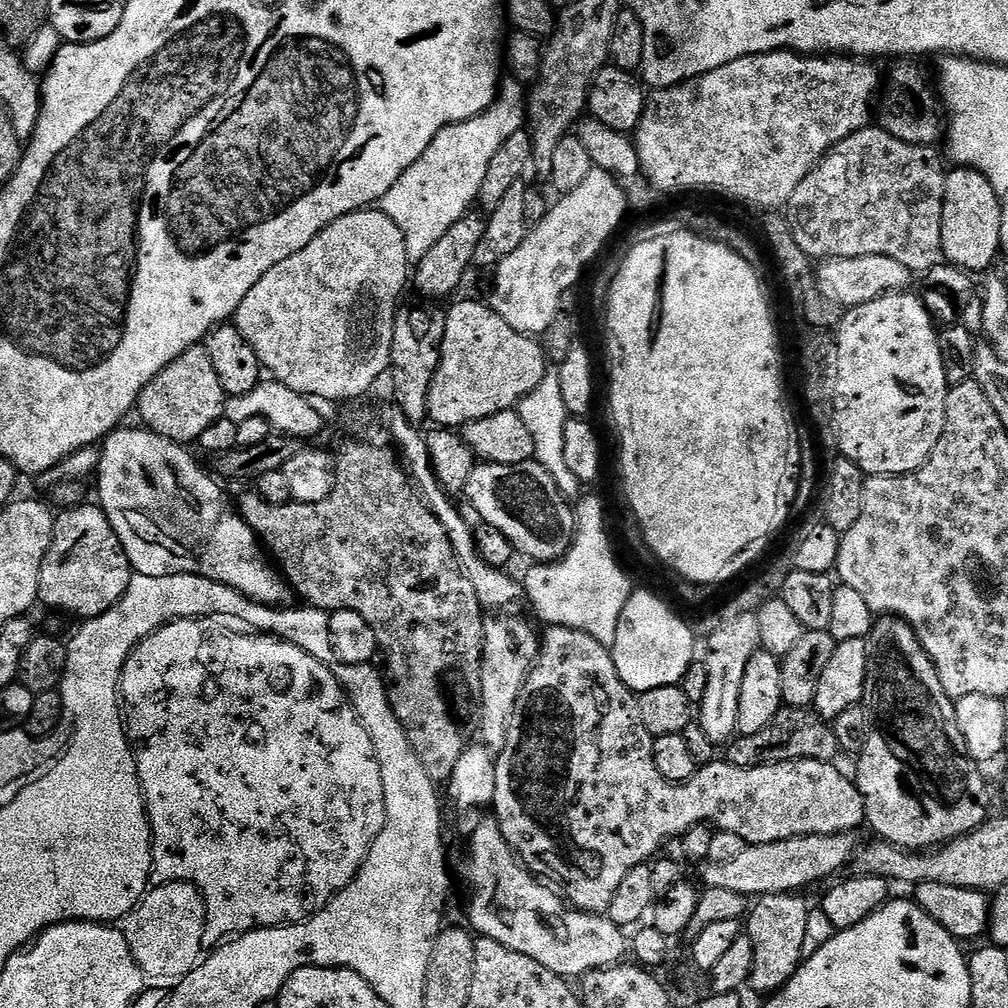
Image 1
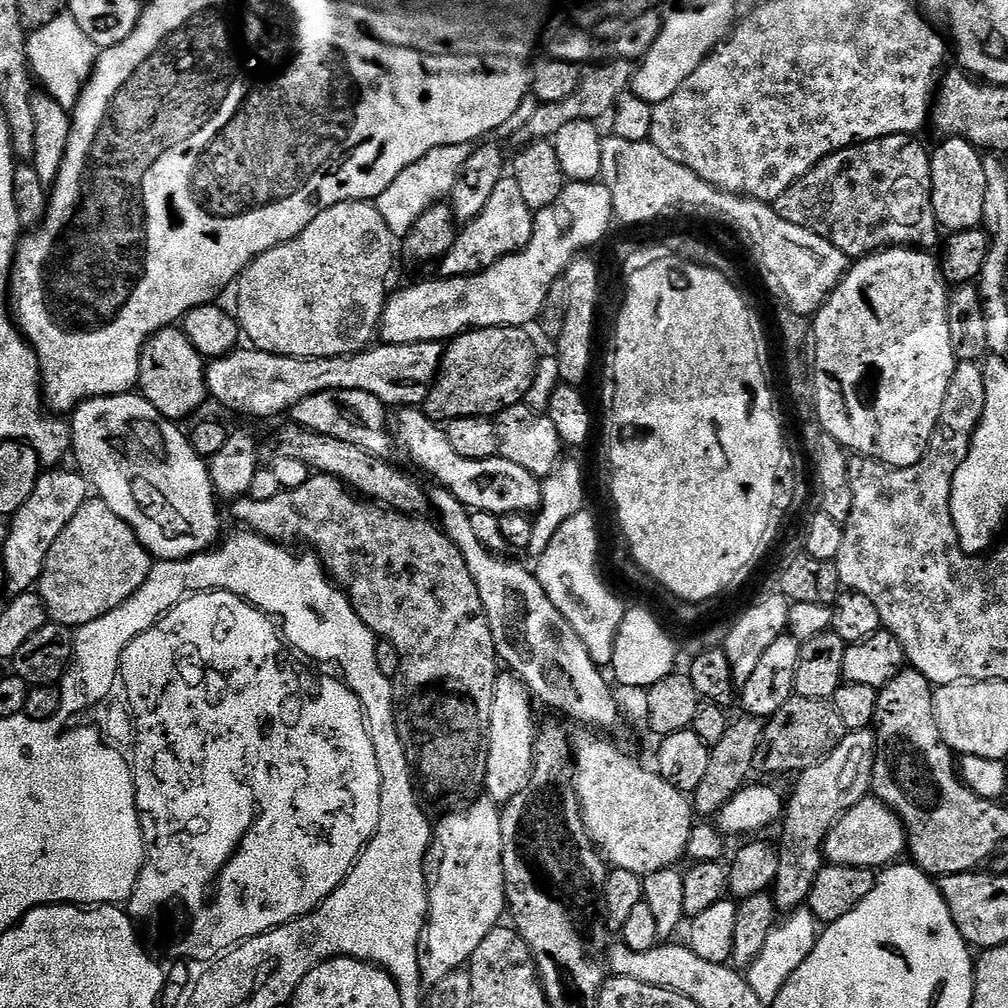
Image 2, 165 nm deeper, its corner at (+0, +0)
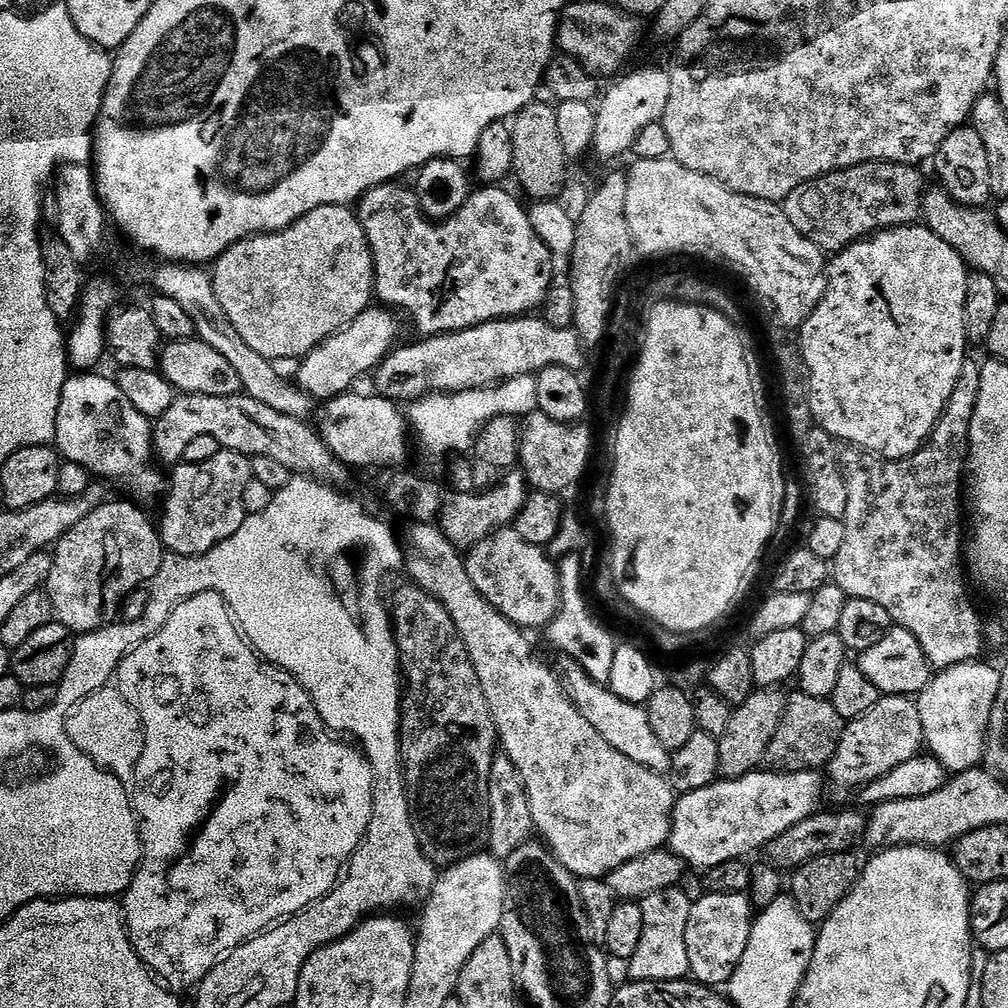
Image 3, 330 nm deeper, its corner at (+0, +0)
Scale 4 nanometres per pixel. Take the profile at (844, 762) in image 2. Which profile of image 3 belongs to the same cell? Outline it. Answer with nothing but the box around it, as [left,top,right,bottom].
[826,695,923,790]

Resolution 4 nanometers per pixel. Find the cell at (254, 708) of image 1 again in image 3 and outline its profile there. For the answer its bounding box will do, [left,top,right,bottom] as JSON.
[114,592,372,992]

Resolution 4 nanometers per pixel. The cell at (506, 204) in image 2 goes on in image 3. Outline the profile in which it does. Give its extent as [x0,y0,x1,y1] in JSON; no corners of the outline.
[358,182,554,337]

